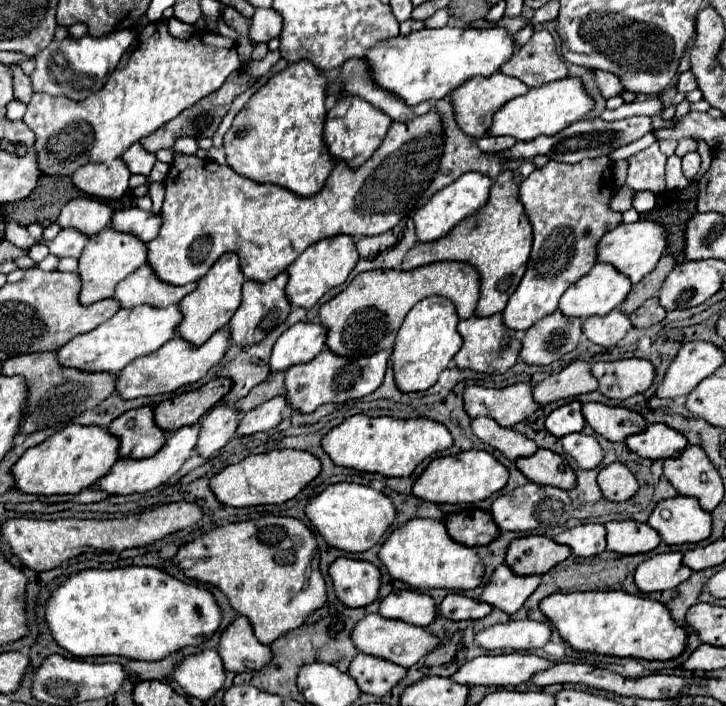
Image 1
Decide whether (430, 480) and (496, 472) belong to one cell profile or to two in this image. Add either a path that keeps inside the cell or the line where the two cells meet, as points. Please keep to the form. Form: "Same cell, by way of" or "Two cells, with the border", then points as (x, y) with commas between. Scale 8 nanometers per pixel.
Same cell, by way of (431, 477)

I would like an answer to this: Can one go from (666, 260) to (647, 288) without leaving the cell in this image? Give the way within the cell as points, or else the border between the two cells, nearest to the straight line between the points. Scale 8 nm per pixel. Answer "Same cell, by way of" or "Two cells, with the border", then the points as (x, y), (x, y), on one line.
Same cell, by way of (660, 274)

